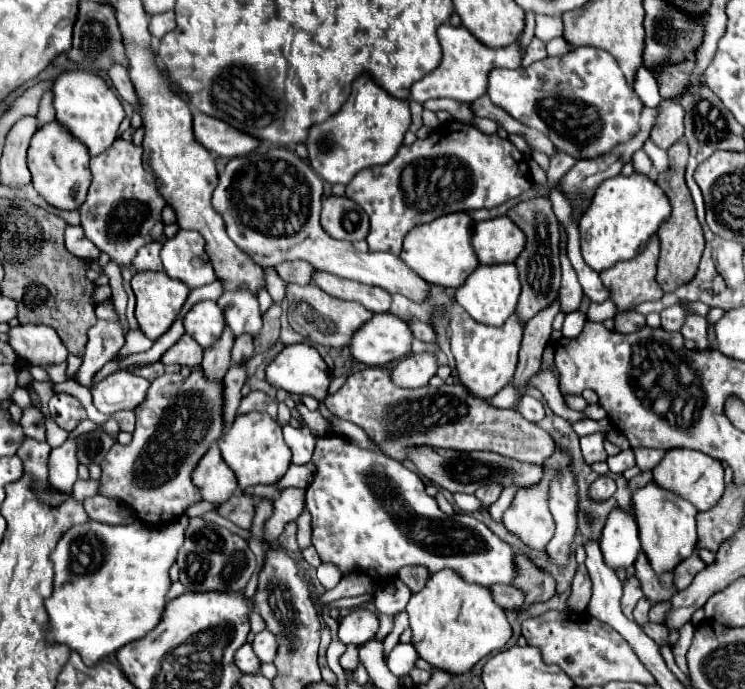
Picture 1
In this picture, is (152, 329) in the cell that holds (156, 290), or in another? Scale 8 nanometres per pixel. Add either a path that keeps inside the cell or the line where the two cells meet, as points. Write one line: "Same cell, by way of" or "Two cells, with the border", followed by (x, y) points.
Same cell, by way of (155, 329)

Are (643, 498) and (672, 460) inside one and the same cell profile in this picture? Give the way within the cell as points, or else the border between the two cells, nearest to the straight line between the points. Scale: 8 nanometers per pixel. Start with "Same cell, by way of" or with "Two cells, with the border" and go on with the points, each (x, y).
Two cells, with the border (653, 480), (661, 489), (671, 491), (677, 497), (692, 503), (698, 511)

